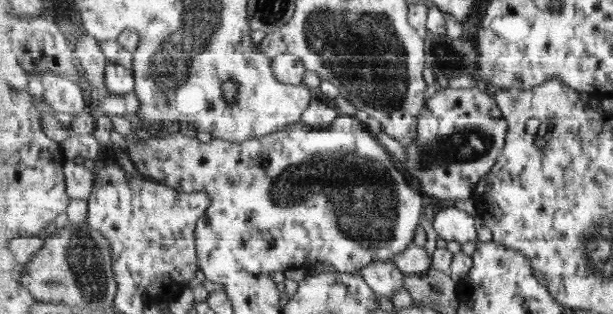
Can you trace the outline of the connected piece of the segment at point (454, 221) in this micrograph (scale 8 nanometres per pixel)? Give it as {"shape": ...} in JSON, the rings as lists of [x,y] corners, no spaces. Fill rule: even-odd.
{"shape":[[[439,207],[433,227],[438,238],[444,241],[455,241],[460,245],[466,242],[478,243],[476,220],[467,211],[455,207]]]}

